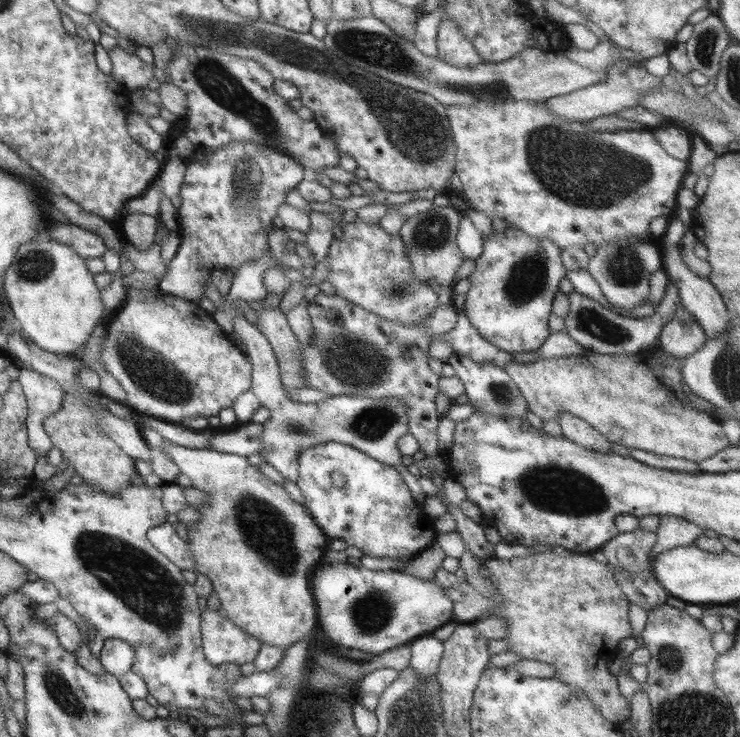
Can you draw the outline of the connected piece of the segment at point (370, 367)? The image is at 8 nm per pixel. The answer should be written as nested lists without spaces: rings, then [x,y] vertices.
[[[318,294],[308,303],[308,312],[315,330],[315,342],[301,344],[301,354],[299,354],[303,369],[305,364],[307,386],[328,393],[331,397],[347,394],[354,397],[400,399],[409,408],[409,434],[416,438],[426,456],[431,457],[436,453],[442,453],[439,450],[438,437],[438,422],[442,415],[436,411],[434,402],[439,392],[440,377],[435,375],[428,366],[427,352],[434,335],[450,332],[456,326],[459,311],[453,302],[447,305],[438,304],[434,314],[427,316],[421,324],[413,324],[413,326],[386,320],[336,294],[334,296]]]

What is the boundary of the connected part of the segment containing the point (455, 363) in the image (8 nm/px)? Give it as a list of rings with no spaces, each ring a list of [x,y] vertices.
[[[455,354],[447,362],[453,366],[456,371],[455,375],[463,382],[467,402],[470,402],[478,412],[491,414],[498,418],[527,419],[527,412],[529,411],[527,400],[505,370],[493,364],[478,364],[465,356],[456,356]]]

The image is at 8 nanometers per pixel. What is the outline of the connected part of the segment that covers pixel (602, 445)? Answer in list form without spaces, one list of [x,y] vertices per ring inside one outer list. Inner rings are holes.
[[[561,412],[557,421],[562,428],[562,436],[570,442],[586,450],[613,452],[612,443],[586,423],[586,420],[582,420],[570,412]]]

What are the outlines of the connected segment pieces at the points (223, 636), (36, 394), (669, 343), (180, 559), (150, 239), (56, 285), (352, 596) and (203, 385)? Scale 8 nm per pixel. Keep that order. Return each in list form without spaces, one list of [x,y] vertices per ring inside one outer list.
[[[206,607],[201,612],[202,649],[212,666],[252,663],[262,642],[230,622],[220,610]]]
[[[27,366],[19,369],[18,381],[22,385],[29,408],[26,420],[28,442],[32,450],[43,459],[53,448],[44,431],[44,420],[60,410],[66,392],[53,378],[41,375]]]
[[[679,306],[671,321],[662,327],[658,341],[670,356],[685,359],[700,350],[706,338],[696,319],[683,306]]]
[[[168,521],[148,529],[148,540],[182,570],[195,570],[194,552],[189,549],[174,524]]]
[[[129,214],[123,217],[122,236],[136,250],[148,250],[155,242],[158,218],[148,214]]]
[[[38,237],[17,250],[10,268],[4,274],[4,292],[9,298],[15,317],[21,322],[20,328],[34,343],[56,354],[72,355],[87,342],[94,328],[105,320],[105,306],[94,276],[86,265],[86,259],[70,245],[47,237]]]
[[[322,560],[313,570],[311,587],[317,602],[318,626],[321,627],[326,640],[330,640],[330,645],[360,650],[375,656],[432,634],[437,628],[447,624],[457,607],[457,604],[446,596],[445,587],[436,580],[424,580],[396,569],[370,570],[352,560],[346,563],[328,563]]]
[[[130,290],[128,299],[122,306],[121,311],[106,324],[107,335],[103,342],[103,349],[101,352],[103,365],[106,366],[110,374],[118,380],[122,388],[127,392],[126,404],[129,407],[138,412],[142,412],[142,414],[158,418],[165,422],[182,425],[182,422],[186,421],[187,418],[196,418],[197,416],[205,416],[208,418],[209,416],[217,416],[223,408],[230,408],[240,394],[251,390],[253,364],[250,357],[238,348],[238,345],[229,334],[222,331],[222,328],[214,321],[211,313],[201,307],[199,303],[189,302],[172,295],[161,294],[160,292],[152,298],[143,299],[142,297],[144,296],[139,290]]]

